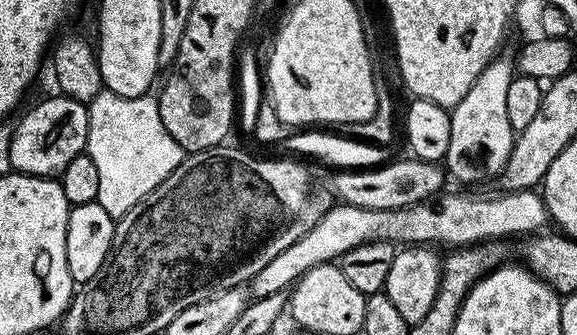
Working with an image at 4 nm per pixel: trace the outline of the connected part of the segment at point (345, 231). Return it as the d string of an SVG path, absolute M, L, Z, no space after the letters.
M536 190L500 194L493 195L490 199L442 194L433 203L438 202L434 207L418 205L395 211L376 211L346 205L330 206L329 212L318 221L315 229L311 229L311 233L299 237L295 245L287 245L287 249L283 249L279 257L271 257L271 261L267 261L267 265L263 265L259 273L255 273L251 281L252 298L262 299L284 292L310 268L317 267L320 263L332 262L359 244L396 241L401 245L425 245L430 242L428 239L446 239L447 242L453 243L449 245L462 247L476 245L482 241L499 241L503 239L503 235L513 235L516 231L537 233L544 228L541 227L544 223L550 222L545 200Z

